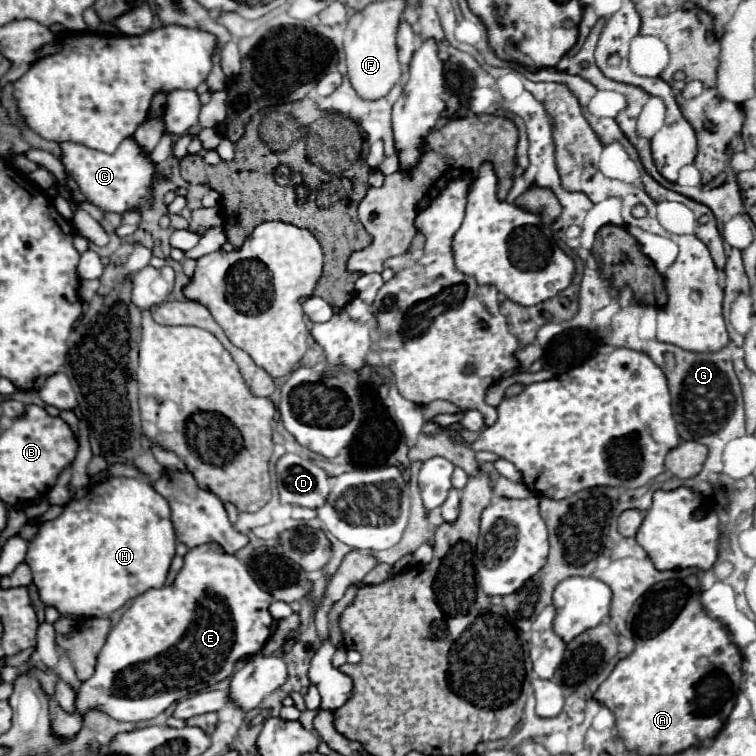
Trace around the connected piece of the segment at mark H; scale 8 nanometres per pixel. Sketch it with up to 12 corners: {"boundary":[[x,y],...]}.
{"boundary":[[119,476],[43,522],[25,562],[61,616],[163,588],[167,500]]}

